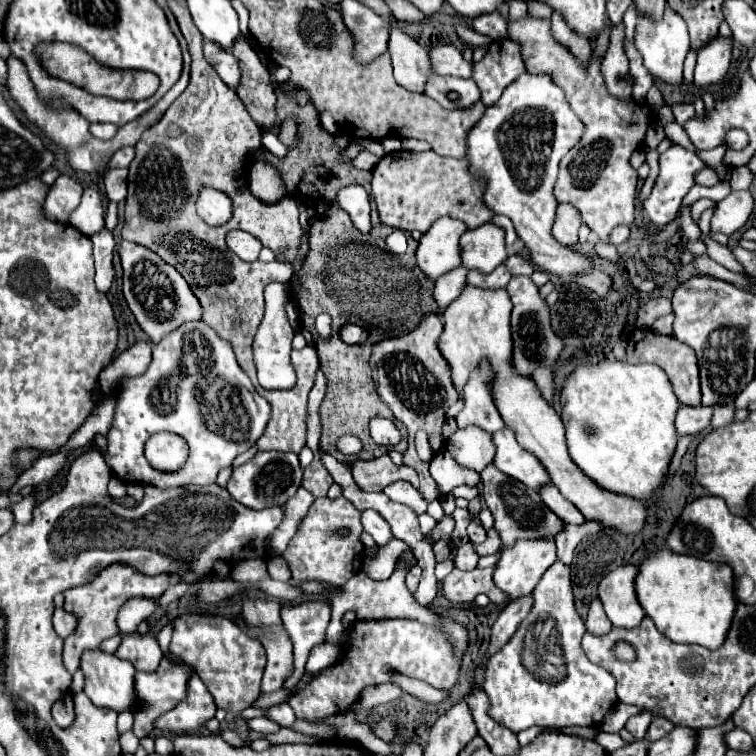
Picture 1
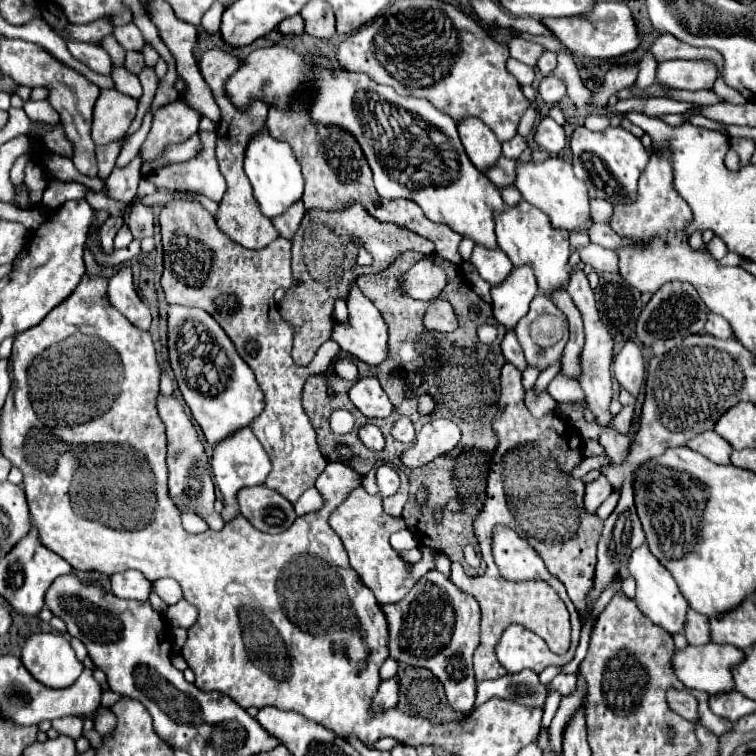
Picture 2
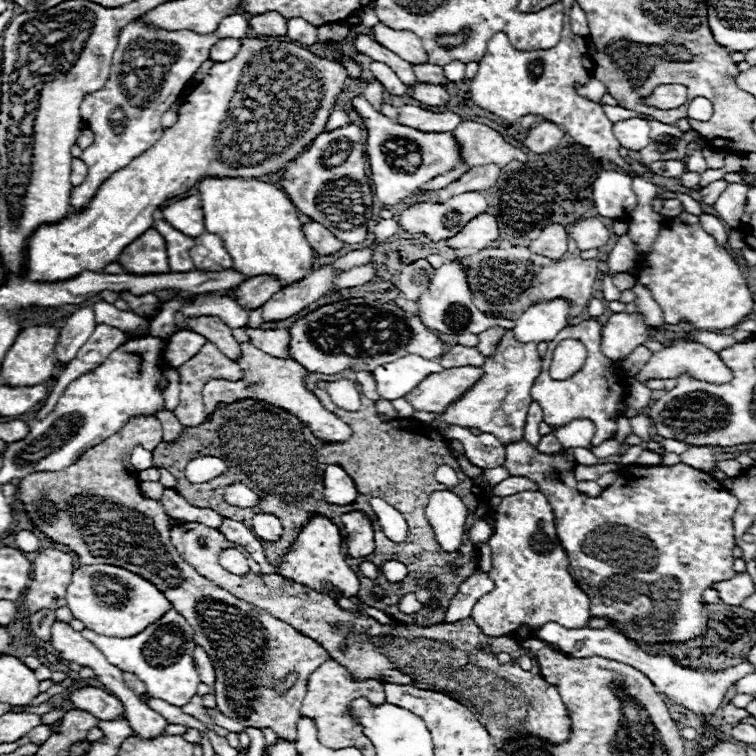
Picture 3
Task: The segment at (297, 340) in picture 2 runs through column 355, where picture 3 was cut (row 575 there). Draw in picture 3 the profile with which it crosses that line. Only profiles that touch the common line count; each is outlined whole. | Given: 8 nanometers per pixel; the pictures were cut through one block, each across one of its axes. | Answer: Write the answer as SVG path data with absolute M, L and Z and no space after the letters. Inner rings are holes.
M170 522L170 538L172 538L174 548L180 552L180 556L186 562L190 562L196 568L198 574L214 580L214 584L218 584L220 588L226 588L230 594L238 596L240 600L246 600L246 602L270 612L278 620L290 624L298 632L310 636L312 640L316 640L318 644L322 644L328 650L332 660L338 660L356 678L374 678L374 680L380 680L380 682L386 680L386 682L392 682L392 684L408 684L408 686L414 686L414 688L448 694L450 698L458 700L460 704L466 704L466 708L470 708L476 714L480 724L496 740L498 748L504 744L504 740L516 738L520 734L534 734L534 736L540 736L540 738L550 740L554 744L560 744L560 742L568 740L568 736L570 736L568 710L562 704L558 690L542 678L540 668L534 664L532 670L524 672L518 664L512 664L512 666L500 666L498 664L496 654L500 654L500 652L508 652L514 658L524 654L524 650L518 646L518 640L512 640L512 638L506 638L506 636L500 636L500 638L486 636L486 634L480 632L480 628L474 624L472 618L458 620L454 624L442 622L442 624L434 624L430 628L420 628L416 624L404 624L404 622L398 622L398 620L392 620L390 624L380 624L378 620L370 618L368 614L342 610L336 600L332 600L326 594L314 592L312 588L306 588L304 584L288 580L288 578L284 578L280 574L262 574L260 566L252 558L248 558L250 572L246 576L230 574L228 570L224 570L218 564L218 552L222 548L228 548L228 546L232 546L232 548L240 548L240 546L228 542L224 538L224 534L220 530L216 530L216 562L214 560L206 562L206 546L198 544L198 538L206 538L206 524ZM482 644L486 644L490 648L490 654L482 652Z

